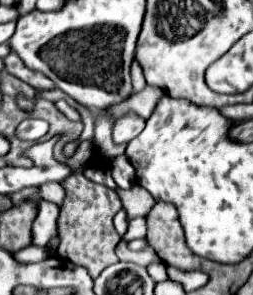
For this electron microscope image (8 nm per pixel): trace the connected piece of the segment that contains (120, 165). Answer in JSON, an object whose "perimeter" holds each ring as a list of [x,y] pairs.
{"perimeter":[[[119,155],[119,157],[113,161],[111,169],[113,169],[113,179],[115,179],[115,183],[117,183],[121,189],[131,189],[131,187],[135,185],[135,169],[133,169],[133,165],[127,161],[125,155]]]}

